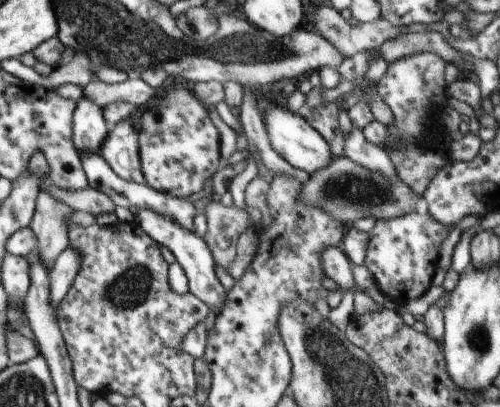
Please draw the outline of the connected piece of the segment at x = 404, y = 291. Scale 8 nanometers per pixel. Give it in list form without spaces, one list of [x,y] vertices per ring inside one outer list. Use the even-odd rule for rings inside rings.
[[[416,211],[396,219],[375,221],[374,227],[368,232],[368,247],[364,265],[369,269],[380,291],[389,300],[392,300],[397,308],[403,307],[409,300],[420,298],[429,290],[433,275],[439,268],[438,251],[441,242],[448,237],[449,233],[449,228],[440,225],[428,213],[421,215]]]

